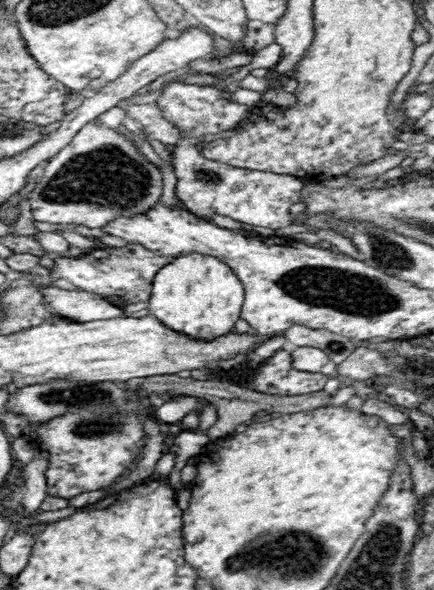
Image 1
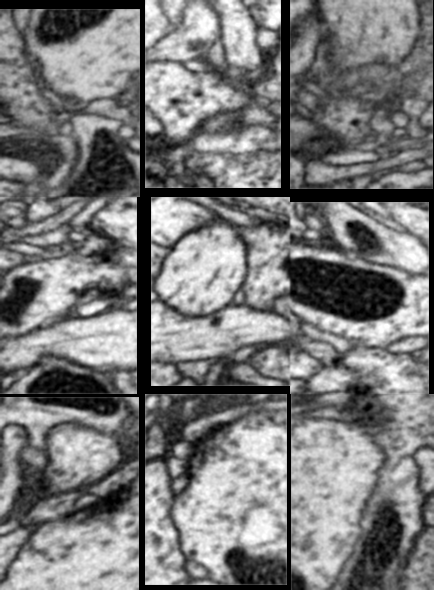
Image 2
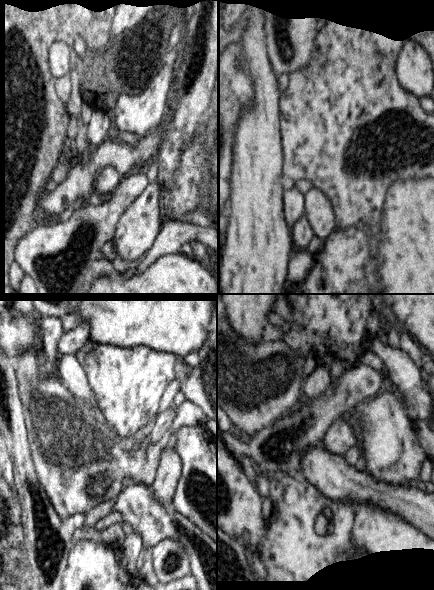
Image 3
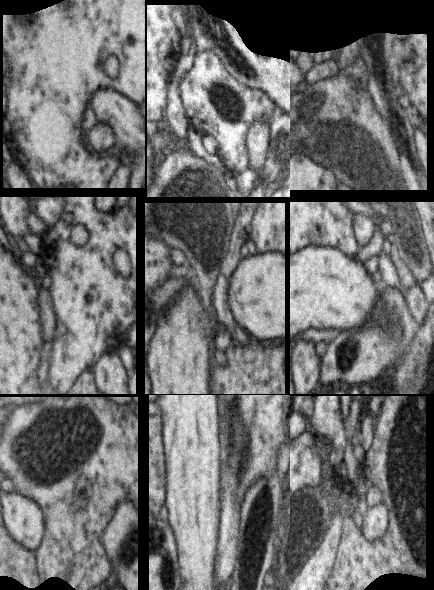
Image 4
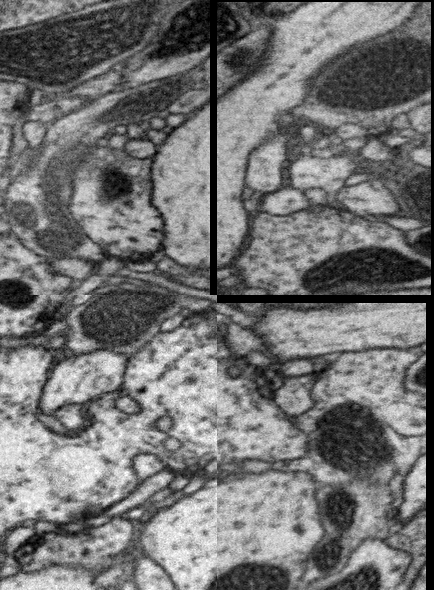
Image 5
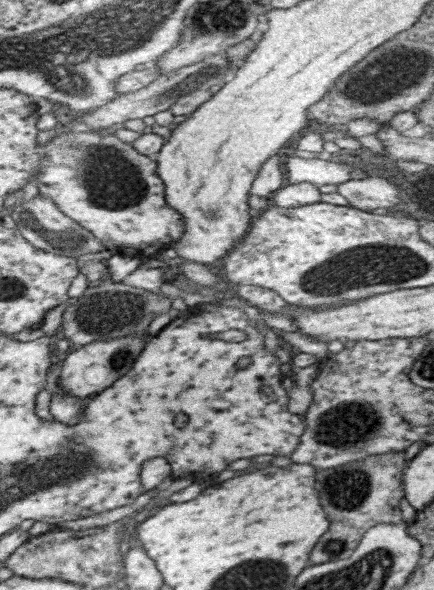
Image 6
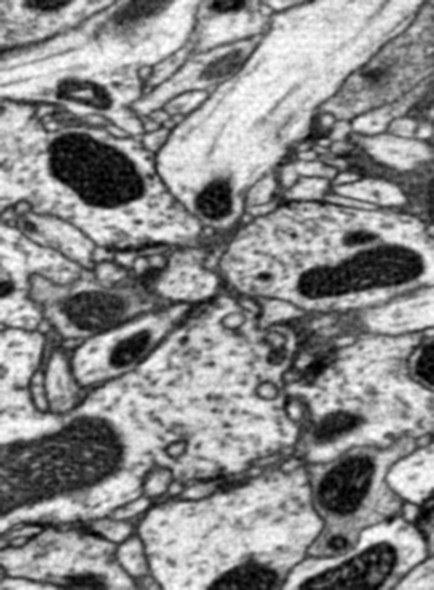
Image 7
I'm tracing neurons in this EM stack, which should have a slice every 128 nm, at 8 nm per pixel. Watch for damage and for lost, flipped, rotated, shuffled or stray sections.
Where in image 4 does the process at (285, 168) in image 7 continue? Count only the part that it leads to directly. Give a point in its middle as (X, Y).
(326, 421)

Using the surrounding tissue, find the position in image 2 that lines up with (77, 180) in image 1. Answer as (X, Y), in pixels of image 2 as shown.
(82, 191)

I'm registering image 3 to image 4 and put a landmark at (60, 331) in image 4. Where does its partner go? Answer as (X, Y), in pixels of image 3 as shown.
(368, 261)

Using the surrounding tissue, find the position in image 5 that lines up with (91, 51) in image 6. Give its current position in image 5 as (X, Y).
(83, 51)

